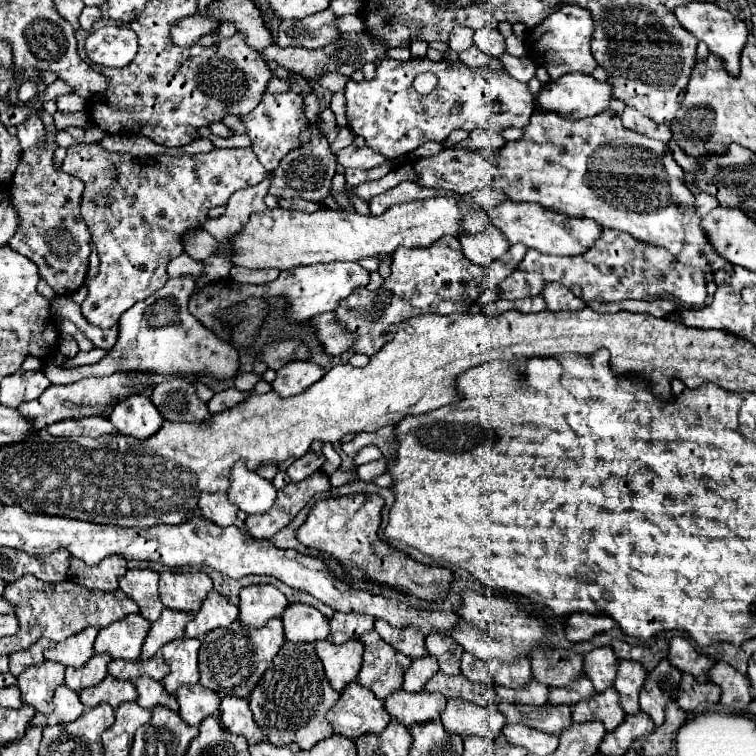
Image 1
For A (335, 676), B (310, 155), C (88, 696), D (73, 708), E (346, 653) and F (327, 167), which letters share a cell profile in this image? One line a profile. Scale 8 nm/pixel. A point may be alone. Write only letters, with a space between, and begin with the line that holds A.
A E
B F
C
D

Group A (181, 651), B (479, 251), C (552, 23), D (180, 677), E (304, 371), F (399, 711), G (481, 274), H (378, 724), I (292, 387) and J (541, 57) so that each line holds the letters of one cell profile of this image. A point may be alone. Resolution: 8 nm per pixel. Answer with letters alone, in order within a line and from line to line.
A D
B
C J
E I
F
G
H

